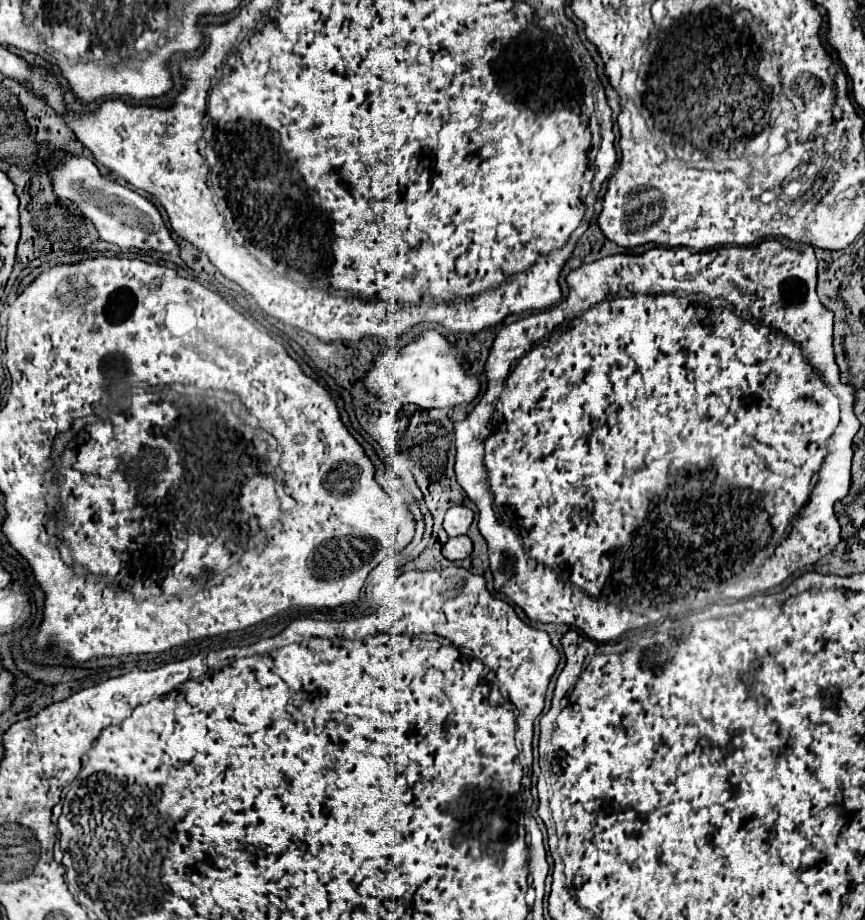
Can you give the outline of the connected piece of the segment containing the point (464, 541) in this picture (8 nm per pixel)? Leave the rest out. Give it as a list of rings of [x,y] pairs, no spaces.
[[[461,535],[461,537],[451,537],[445,547],[443,547],[443,555],[449,559],[449,561],[457,561],[457,559],[465,559],[469,557],[473,551],[473,543],[467,535]]]

